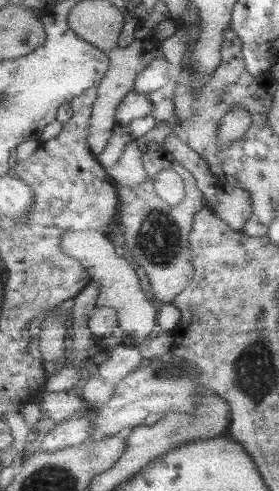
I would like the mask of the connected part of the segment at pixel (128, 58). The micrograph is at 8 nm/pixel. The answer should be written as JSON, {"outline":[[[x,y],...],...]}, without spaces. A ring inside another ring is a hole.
{"outline":[[[150,35],[144,41],[135,42],[129,49],[118,48],[109,52],[110,67],[104,76],[103,82],[97,87],[98,95],[92,110],[91,134],[88,136],[88,143],[92,147],[93,153],[100,155],[104,152],[113,133],[119,127],[116,117],[118,106],[124,101],[127,93],[134,90],[137,77],[140,76],[151,61],[163,54],[161,45],[153,42]],[[119,54],[121,54],[121,58],[119,58]]]}

